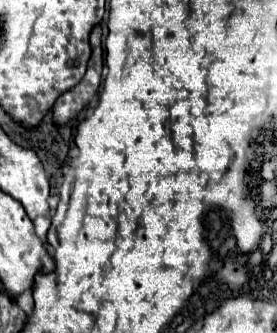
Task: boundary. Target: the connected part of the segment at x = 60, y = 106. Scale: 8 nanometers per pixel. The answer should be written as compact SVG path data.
M100 26L94 28L92 32L92 58L88 62L88 70L86 70L86 76L82 78L82 82L78 82L72 90L64 92L52 112L54 112L54 122L56 124L66 124L70 118L74 118L76 114L80 114L84 110L84 106L88 106L90 98L98 92L100 88L100 74L102 74L102 48L100 48Z

